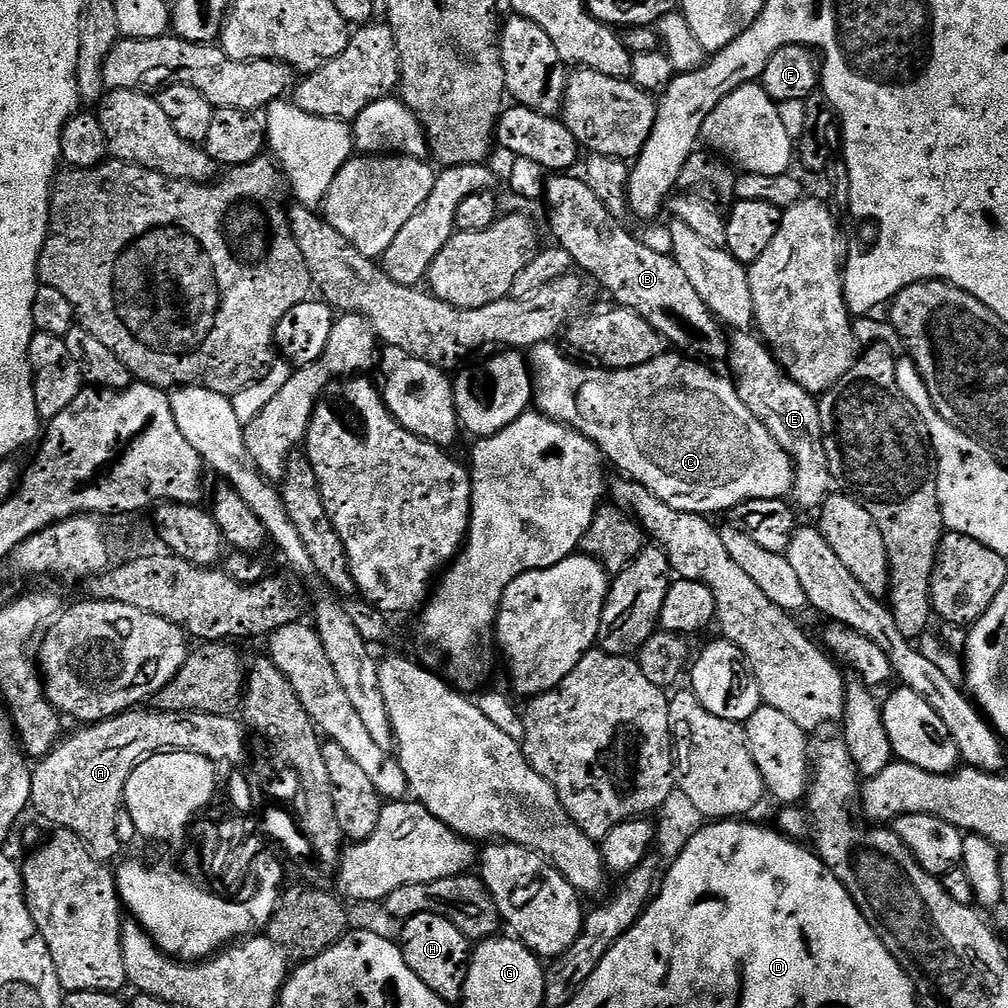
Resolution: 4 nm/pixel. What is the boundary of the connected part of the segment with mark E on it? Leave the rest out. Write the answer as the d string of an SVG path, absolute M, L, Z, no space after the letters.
M736 330L731 333L728 341L727 367L732 367L730 371L731 379L734 381L740 397L746 407L751 409L753 415L759 417L770 430L772 437L788 451L792 457L794 465L794 479L792 482L792 492L796 496L795 503L801 504L804 508L819 510L828 501L830 493L833 491L832 483L834 477L828 468L828 455L824 449L824 431L822 430L822 418L820 417L820 401L813 393L805 390L794 378L788 376L784 367L776 361L772 355L771 348L764 343L759 335L746 330Z

